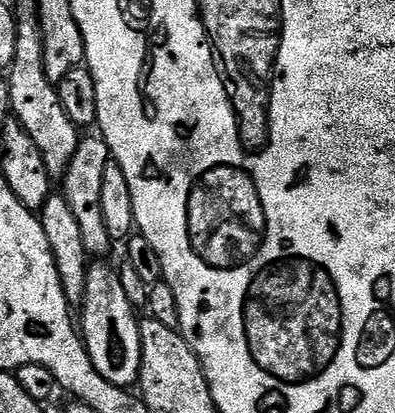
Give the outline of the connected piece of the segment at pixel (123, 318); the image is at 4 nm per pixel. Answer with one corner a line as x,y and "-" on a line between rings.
108,262
93,263
88,269
88,285
82,305
82,335
98,374
114,386
128,390
139,381
142,370
140,320
137,309
133,308
130,298
126,298
126,290
122,290
119,271
104,263

